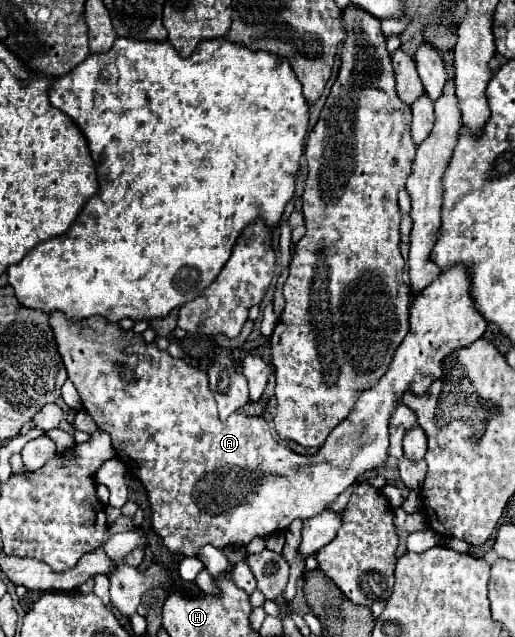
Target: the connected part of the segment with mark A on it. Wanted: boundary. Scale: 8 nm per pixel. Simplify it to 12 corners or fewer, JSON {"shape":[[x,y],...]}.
{"shape":[[464,269],[316,455],[218,419],[208,375],[50,313],[170,551],[248,545],[388,461],[388,423],[484,335]]}

